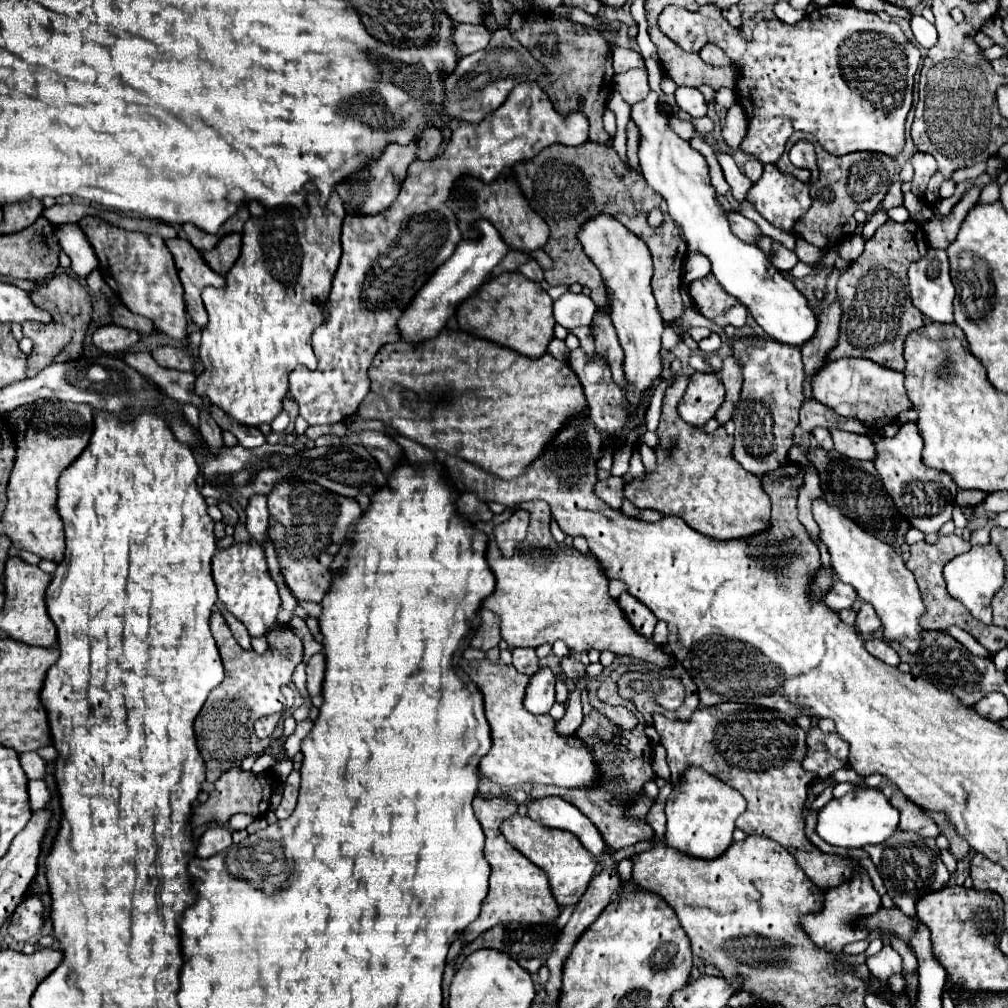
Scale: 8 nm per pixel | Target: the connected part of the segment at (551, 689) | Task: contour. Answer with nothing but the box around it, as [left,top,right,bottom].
[525,669,555,715]

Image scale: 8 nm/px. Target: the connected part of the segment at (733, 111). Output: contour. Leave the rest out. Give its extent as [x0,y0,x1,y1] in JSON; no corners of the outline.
[723,103,747,149]

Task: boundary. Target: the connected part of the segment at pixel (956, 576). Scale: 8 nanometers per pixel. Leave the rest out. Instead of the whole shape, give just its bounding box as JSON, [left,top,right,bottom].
[943,545,1005,625]

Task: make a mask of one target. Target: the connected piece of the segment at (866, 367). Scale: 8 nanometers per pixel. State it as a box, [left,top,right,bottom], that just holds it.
[811,359,911,431]

